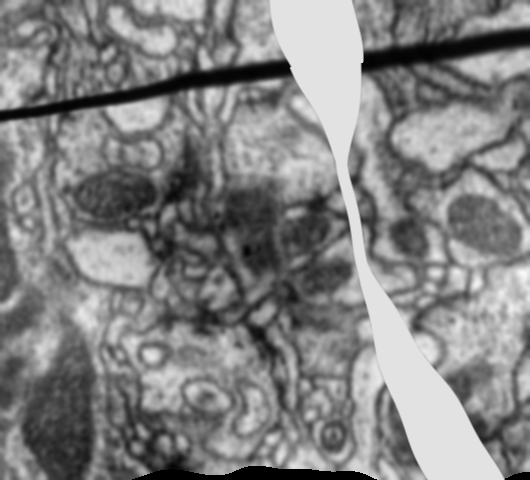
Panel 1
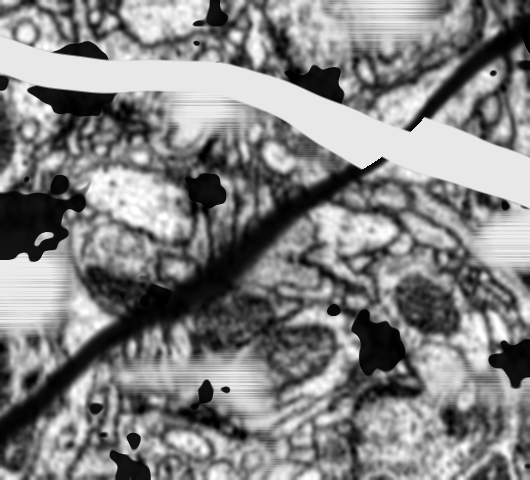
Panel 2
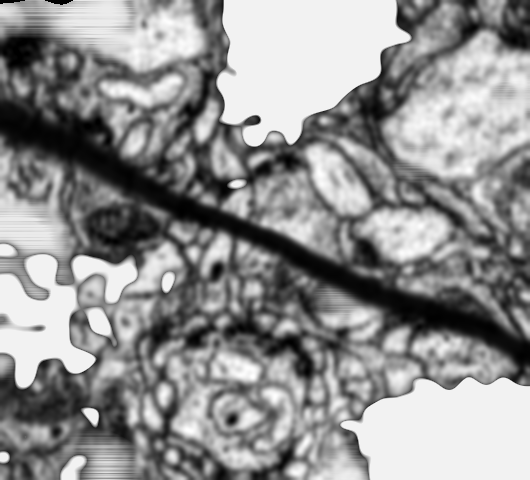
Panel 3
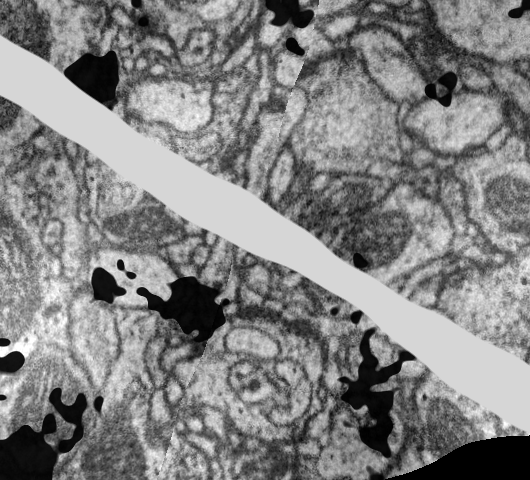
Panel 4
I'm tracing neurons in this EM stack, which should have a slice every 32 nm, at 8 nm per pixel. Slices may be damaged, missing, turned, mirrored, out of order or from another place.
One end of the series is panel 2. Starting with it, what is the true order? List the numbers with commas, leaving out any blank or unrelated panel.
2, 4, 3, 1

